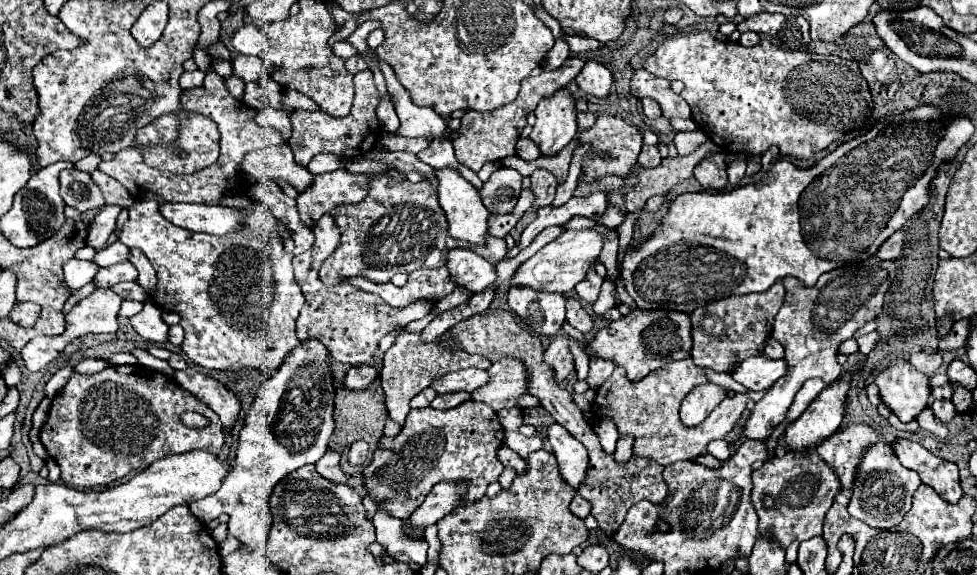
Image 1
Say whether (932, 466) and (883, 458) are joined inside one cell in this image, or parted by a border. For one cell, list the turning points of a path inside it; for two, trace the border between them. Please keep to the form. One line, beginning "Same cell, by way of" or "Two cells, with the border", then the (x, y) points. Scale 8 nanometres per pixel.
Two cells, with the border (890, 442), (891, 448), (900, 460), (900, 463), (908, 469), (913, 469), (920, 475), (921, 484)

